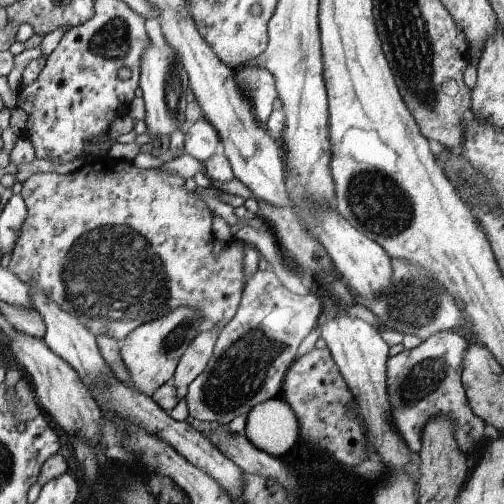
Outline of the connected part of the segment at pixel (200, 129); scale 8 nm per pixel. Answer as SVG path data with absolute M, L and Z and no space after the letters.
M202 117L190 124L184 143L185 152L203 163L209 156L221 150L221 140L217 130Z

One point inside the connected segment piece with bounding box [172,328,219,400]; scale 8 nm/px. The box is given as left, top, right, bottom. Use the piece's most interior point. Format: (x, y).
(195, 358)

